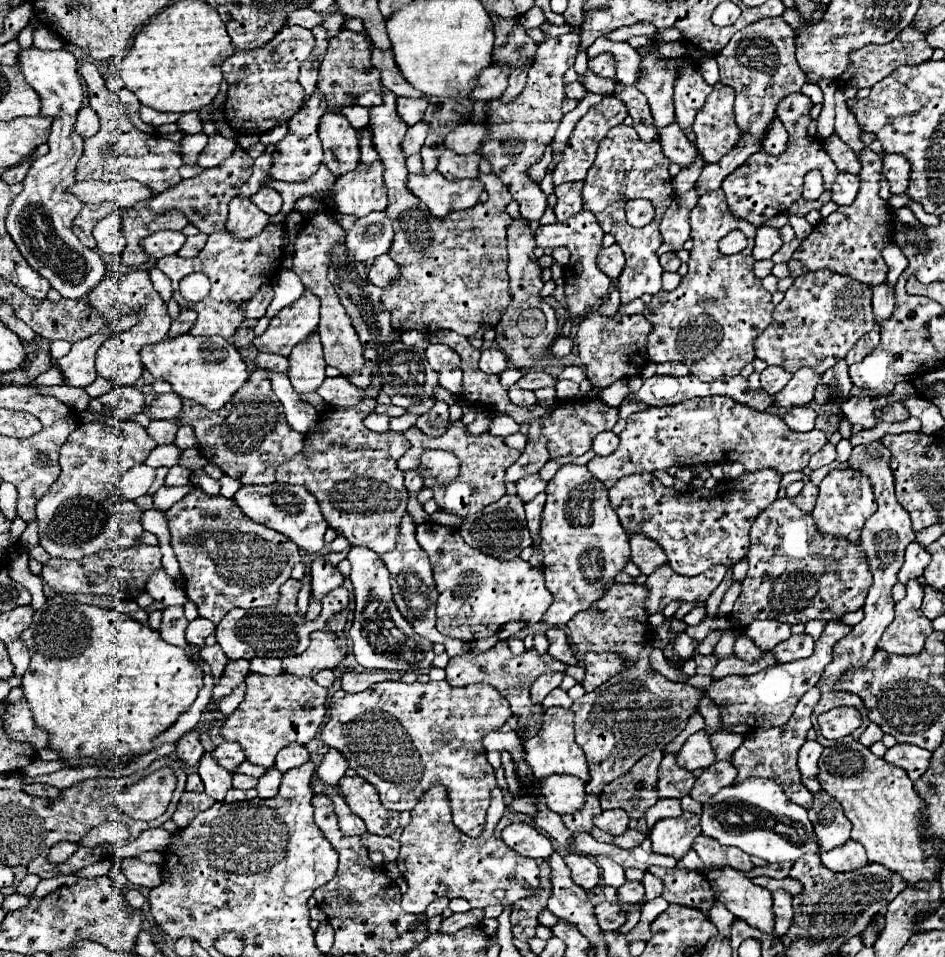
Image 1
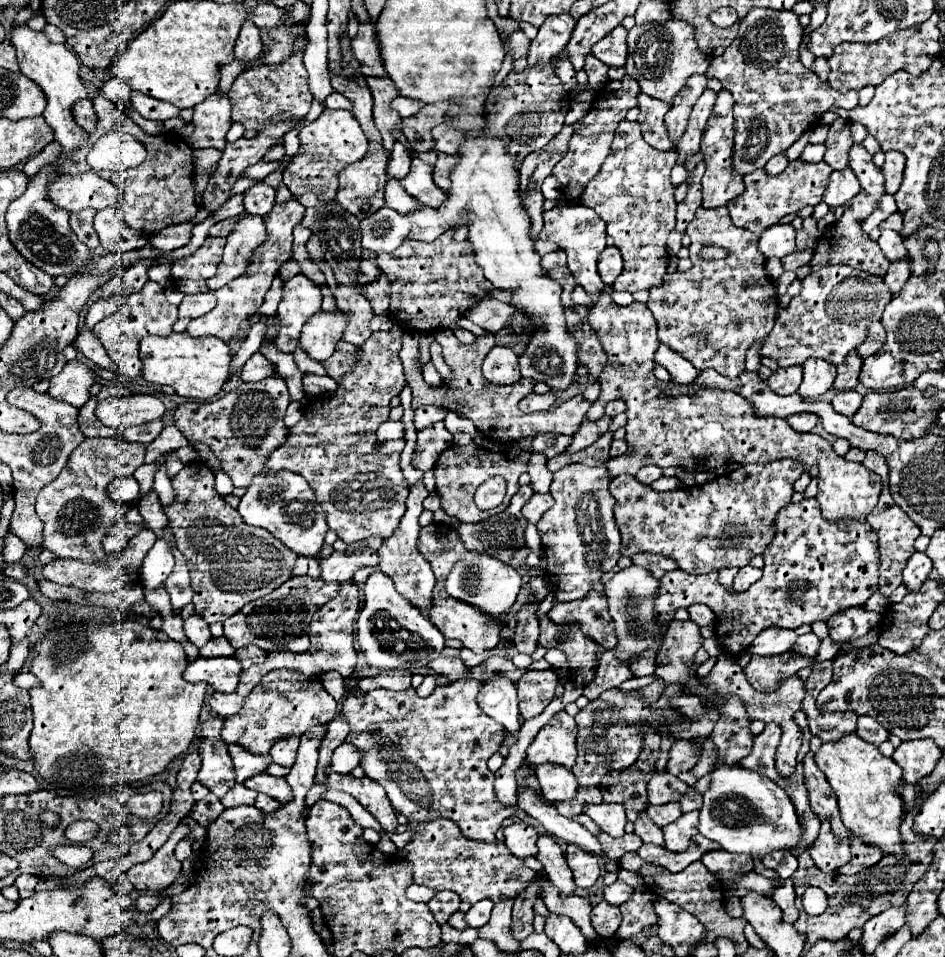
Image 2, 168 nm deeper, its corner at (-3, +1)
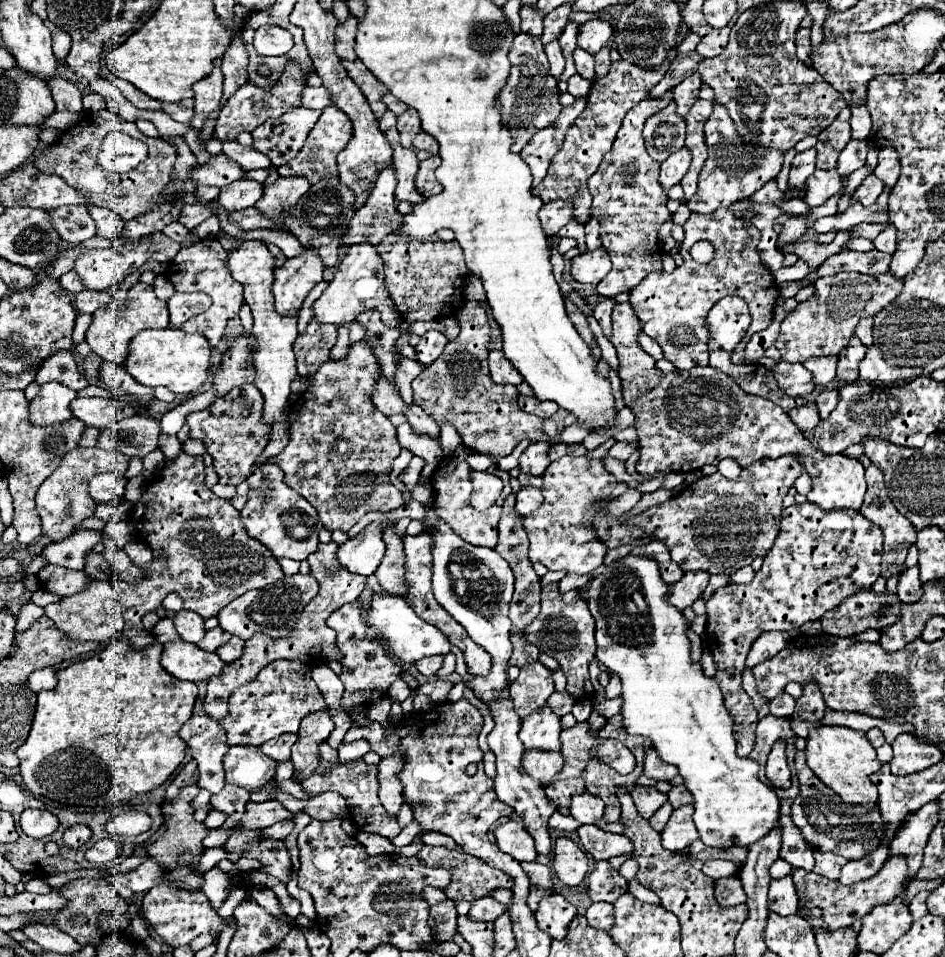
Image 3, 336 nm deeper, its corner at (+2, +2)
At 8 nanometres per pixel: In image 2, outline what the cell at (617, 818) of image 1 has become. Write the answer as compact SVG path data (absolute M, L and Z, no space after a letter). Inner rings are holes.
M600 803L600 805L586 805L584 813L600 825L602 831L606 831L612 837L620 837L624 835L624 827L626 827L626 811L624 807L620 807L620 803Z

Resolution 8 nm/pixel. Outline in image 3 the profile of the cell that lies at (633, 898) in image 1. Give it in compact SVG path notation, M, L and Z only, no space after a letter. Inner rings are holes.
M595 862L587 888L591 902L615 902L627 892L627 880L609 862Z

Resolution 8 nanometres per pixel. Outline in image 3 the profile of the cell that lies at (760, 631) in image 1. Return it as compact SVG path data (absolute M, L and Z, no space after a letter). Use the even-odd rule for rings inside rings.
M767 632L761 634L747 656L747 668L755 668L759 662L765 662L769 658L773 658L777 652L783 650L783 646L787 646L789 640L789 632Z

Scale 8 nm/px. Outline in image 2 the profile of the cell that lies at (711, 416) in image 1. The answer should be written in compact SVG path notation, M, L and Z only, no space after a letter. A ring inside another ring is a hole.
M608 293L600 295L600 301L588 313L588 323L596 331L608 363L600 373L600 395L591 405L586 418L600 419L609 401L624 399L628 407L626 443L628 451L620 457L612 457L604 463L610 477L620 473L636 475L646 465L682 467L688 471L706 471L722 467L724 463L770 463L780 459L796 459L802 465L818 463L818 503L824 519L840 521L864 521L876 507L880 495L880 477L872 475L868 487L864 487L864 465L846 467L846 459L838 457L832 445L814 433L796 433L780 417L756 417L750 401L734 391L700 389L692 391L690 385L664 383L654 377L654 353L660 341L658 328L646 303L632 303L620 307L612 303Z

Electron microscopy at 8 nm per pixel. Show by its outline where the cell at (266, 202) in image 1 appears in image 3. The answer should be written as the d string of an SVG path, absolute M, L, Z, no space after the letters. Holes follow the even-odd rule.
M239 180L239 182L231 182L231 186L223 186L217 202L225 210L233 212L255 206L261 196L263 196L263 184L253 180Z

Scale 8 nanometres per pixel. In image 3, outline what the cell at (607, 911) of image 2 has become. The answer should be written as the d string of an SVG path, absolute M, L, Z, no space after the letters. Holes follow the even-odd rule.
M605 902L591 904L587 908L585 918L587 918L589 926L593 926L593 928L611 930L611 926L613 926L613 904L605 904Z

